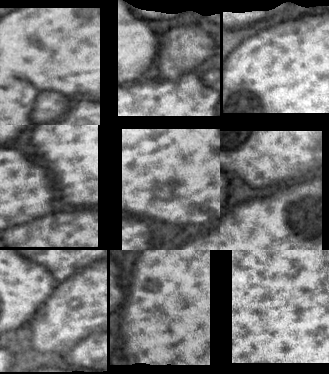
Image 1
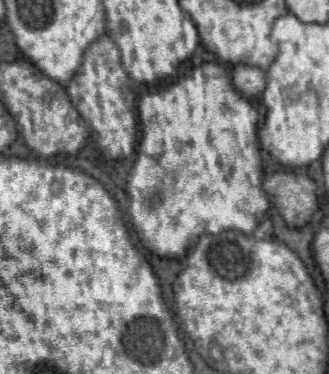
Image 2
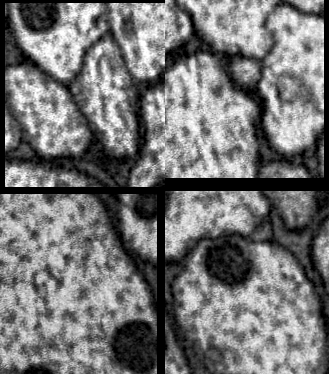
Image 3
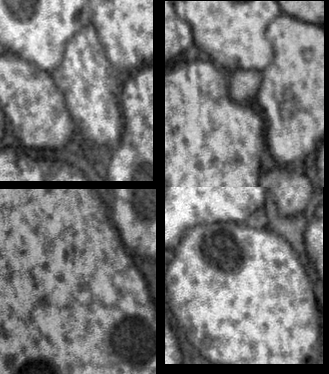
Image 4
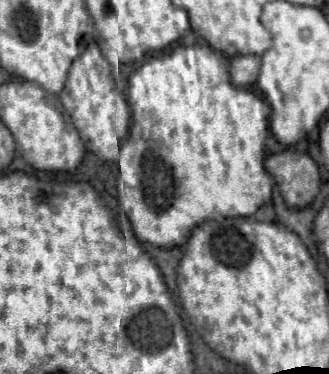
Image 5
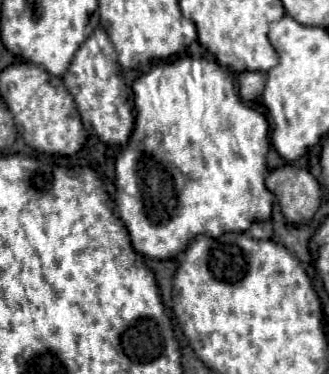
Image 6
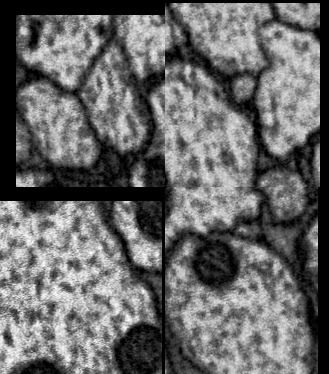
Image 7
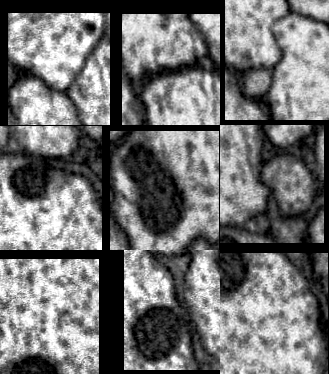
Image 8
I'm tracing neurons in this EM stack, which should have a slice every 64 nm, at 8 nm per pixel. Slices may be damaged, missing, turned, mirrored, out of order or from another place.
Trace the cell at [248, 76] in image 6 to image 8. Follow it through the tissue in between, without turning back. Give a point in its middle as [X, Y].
[257, 82]

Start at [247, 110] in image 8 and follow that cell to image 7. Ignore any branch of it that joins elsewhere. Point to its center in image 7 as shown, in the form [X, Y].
[187, 167]

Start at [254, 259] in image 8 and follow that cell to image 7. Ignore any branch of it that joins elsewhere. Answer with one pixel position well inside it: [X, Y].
[239, 313]

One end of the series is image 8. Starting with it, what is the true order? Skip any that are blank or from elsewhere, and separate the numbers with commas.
8, 7, 6, 5, 4, 3, 2, 1

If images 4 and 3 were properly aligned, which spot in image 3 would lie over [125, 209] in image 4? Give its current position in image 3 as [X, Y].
[126, 215]

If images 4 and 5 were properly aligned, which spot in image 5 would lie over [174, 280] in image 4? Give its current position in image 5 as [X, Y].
[186, 278]

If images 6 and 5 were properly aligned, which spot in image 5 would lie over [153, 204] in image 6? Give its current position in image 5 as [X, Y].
[153, 193]

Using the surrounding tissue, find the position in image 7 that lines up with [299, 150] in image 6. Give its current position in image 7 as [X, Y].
[290, 153]

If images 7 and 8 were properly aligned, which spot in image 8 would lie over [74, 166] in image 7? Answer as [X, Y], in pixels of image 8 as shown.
[51, 153]

